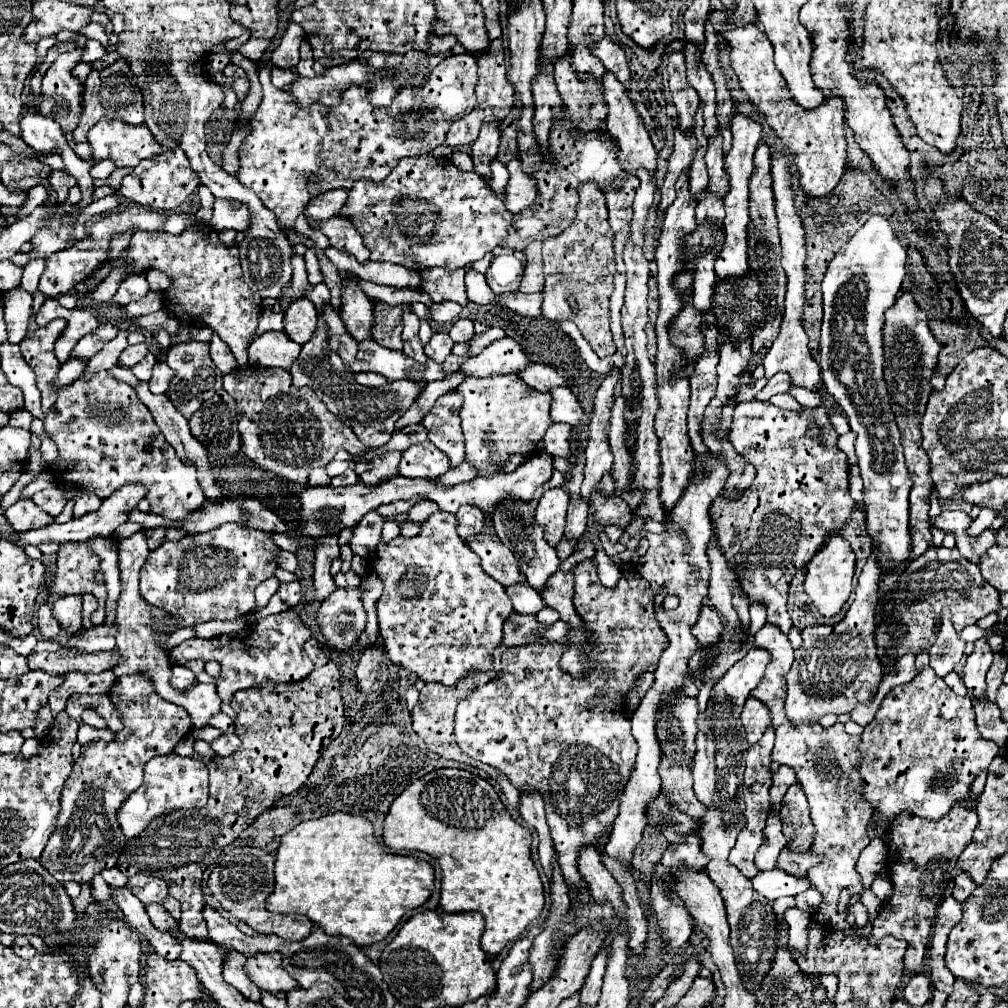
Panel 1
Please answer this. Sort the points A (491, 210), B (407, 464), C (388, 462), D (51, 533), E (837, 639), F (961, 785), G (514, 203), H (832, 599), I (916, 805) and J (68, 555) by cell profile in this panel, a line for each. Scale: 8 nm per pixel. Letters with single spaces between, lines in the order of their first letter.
A
B
C
D
E
F I
G
H
J

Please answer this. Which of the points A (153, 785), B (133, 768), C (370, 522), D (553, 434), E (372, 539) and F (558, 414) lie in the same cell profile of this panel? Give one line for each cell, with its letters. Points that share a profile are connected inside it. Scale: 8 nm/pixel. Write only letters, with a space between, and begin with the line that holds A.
A
B
C E
D
F

